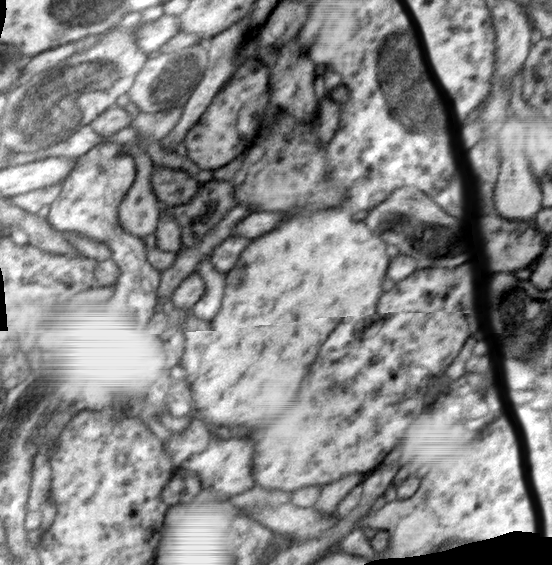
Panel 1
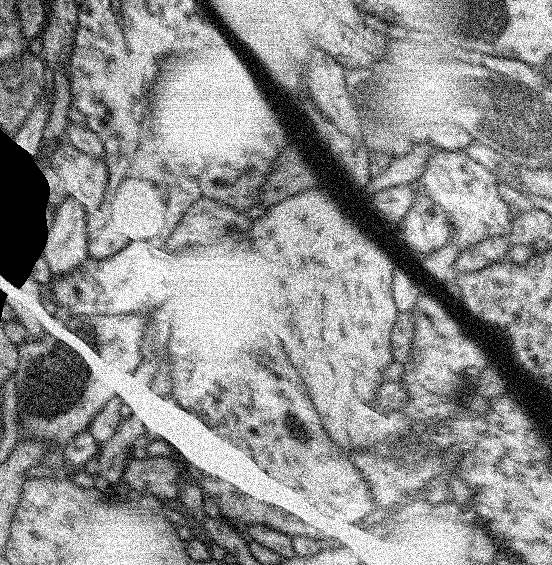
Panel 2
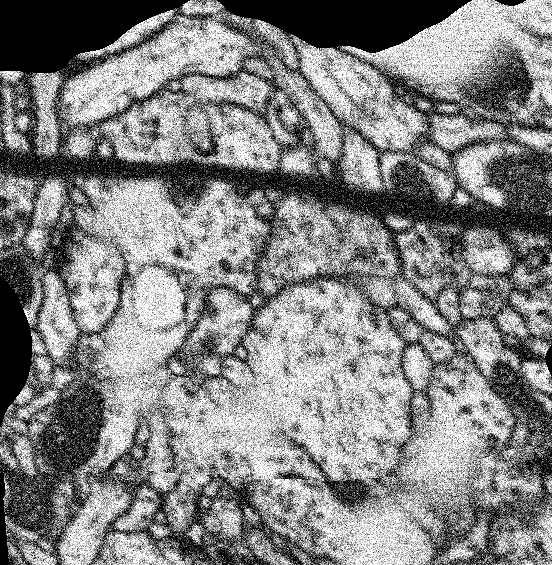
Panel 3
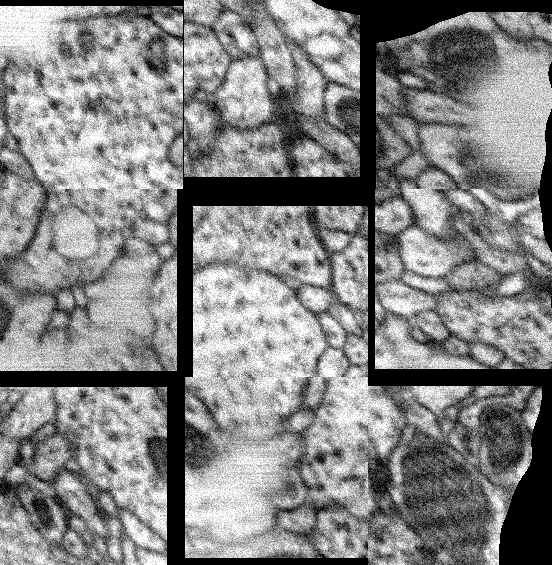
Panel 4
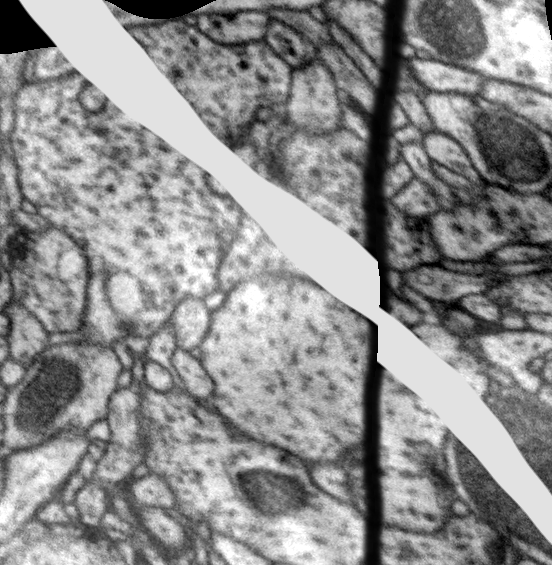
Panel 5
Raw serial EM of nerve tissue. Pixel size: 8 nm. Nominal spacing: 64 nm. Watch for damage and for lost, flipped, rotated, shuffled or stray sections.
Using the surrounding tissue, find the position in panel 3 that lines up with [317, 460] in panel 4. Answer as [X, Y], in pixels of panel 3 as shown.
[476, 482]

